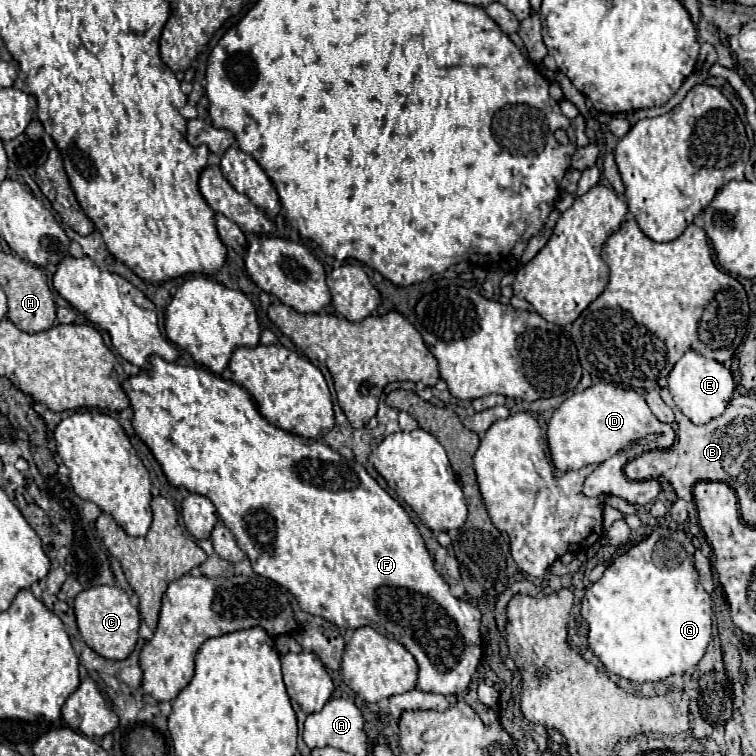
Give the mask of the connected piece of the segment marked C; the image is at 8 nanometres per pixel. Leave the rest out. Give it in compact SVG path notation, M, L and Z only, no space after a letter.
M96 586L80 592L74 600L78 630L84 642L106 660L124 660L138 642L140 612L130 604L128 594L116 586Z

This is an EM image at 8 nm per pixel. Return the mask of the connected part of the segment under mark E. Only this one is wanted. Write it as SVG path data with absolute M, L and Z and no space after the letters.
M688 350L672 368L672 372L668 376L668 390L674 398L674 404L694 424L706 424L726 410L726 406L732 398L732 392L734 392L734 378L732 378L730 370L724 368L724 364L720 364L716 360L708 360L702 354Z

